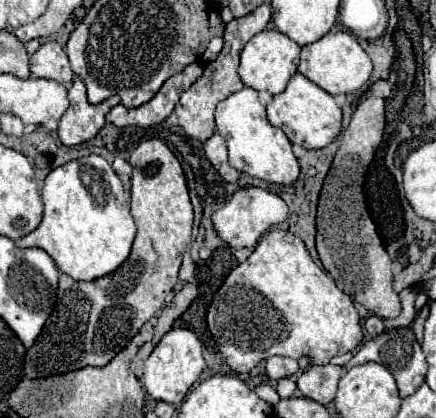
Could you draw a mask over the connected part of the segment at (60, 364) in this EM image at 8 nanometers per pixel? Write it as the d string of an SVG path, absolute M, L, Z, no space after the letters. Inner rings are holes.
M160 139L140 143L130 155L130 165L130 205L138 227L132 251L116 271L94 281L74 281L70 275L60 277L56 307L24 359L24 371L30 379L50 377L86 365L106 365L162 309L178 281L178 269L192 237L194 219L182 165Z

